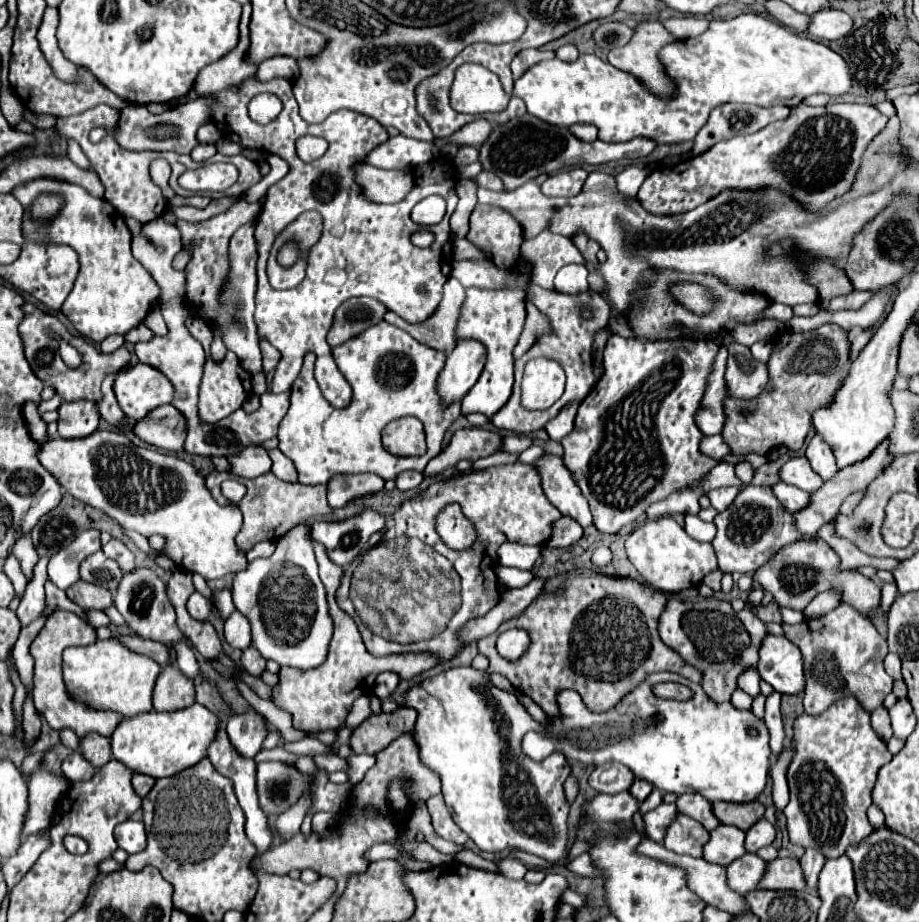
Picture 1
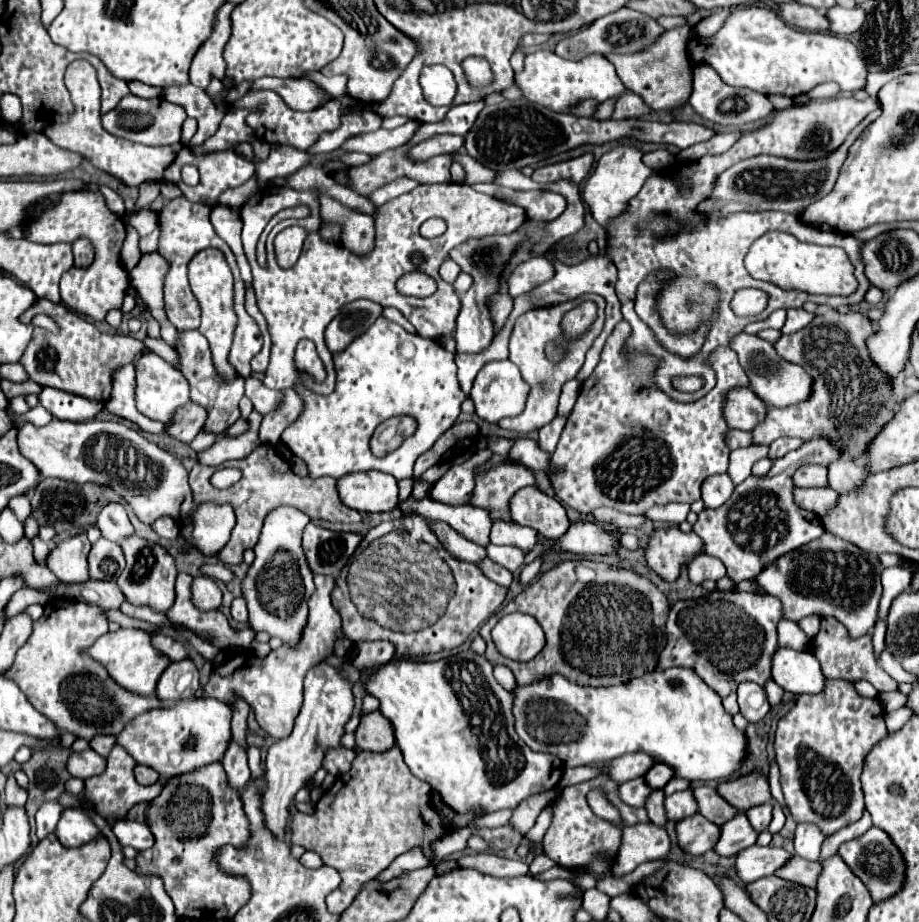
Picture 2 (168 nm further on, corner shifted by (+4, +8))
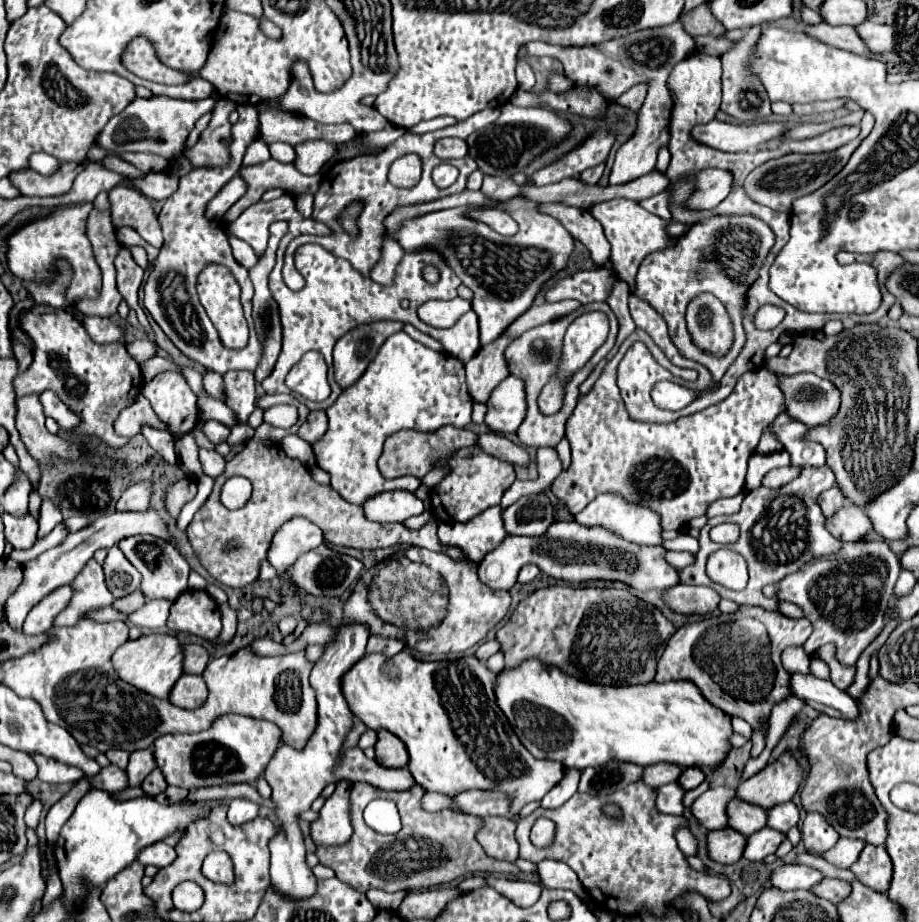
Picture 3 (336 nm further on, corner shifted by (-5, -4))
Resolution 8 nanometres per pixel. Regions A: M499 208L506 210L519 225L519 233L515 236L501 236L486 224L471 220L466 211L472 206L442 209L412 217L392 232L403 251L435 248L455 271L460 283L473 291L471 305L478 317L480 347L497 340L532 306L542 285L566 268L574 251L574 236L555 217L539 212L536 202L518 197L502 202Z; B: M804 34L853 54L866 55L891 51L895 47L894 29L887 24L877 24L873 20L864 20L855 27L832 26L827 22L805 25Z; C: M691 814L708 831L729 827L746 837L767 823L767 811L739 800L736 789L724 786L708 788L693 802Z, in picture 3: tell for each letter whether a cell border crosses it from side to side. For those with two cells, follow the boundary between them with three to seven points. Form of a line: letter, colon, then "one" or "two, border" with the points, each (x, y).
A: one
B: two, border (855, 27), (854, 29), (858, 37), (870, 53)
C: two, border (735, 797), (726, 804), (725, 808), (728, 826)

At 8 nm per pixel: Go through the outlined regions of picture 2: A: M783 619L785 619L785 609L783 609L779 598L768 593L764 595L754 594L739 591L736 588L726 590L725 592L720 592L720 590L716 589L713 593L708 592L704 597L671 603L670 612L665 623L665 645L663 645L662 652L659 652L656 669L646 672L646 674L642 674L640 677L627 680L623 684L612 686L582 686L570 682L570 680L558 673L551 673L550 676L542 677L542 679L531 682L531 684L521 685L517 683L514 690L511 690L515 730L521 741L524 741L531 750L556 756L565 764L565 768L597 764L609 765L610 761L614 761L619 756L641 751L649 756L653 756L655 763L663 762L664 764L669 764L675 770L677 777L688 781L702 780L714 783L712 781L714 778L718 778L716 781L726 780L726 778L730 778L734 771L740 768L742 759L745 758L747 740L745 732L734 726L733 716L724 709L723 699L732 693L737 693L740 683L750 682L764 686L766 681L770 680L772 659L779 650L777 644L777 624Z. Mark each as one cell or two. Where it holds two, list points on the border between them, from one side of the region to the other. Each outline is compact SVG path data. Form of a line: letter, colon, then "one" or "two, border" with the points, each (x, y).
A: two, border (657, 667), (662, 669), (675, 666), (690, 668), (723, 698)

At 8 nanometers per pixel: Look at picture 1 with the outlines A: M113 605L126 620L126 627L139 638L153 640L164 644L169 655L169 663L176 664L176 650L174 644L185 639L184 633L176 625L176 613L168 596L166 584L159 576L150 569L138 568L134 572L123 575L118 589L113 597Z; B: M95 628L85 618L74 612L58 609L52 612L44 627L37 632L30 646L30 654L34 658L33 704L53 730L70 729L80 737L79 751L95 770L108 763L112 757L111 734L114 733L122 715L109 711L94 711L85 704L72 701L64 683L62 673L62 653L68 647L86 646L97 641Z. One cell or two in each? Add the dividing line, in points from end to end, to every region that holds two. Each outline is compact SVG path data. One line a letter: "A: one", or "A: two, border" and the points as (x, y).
A: one
B: two, border (109, 737), (92, 731), (80, 738)

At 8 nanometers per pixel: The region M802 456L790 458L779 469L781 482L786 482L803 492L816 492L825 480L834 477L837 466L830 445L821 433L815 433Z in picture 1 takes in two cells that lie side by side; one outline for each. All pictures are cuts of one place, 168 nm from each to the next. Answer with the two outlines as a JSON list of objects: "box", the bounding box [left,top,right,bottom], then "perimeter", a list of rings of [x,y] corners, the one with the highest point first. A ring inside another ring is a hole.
[{"box":[803,432,837,481],"perimeter":[[[816,432],[807,447],[803,455],[806,456],[814,471],[818,472],[824,481],[834,477],[837,473],[834,453],[831,452],[830,445],[824,441],[821,433]]]},{"box":[778,455,824,493],"perimeter":[[[794,455],[794,458],[788,459],[779,469],[778,475],[781,482],[786,482],[809,493],[816,492],[824,482],[818,472],[814,471],[805,455]]]}]

